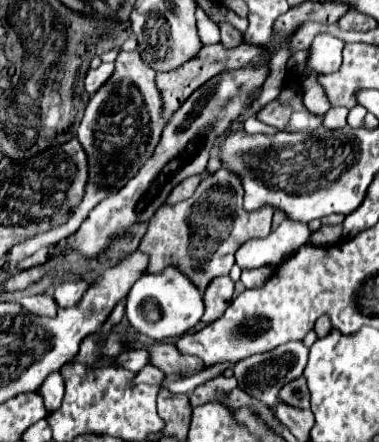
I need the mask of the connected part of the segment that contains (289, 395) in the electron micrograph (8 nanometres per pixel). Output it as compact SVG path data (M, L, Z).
M298 377L298 379L290 381L288 385L284 385L280 391L280 399L286 401L288 405L294 405L300 409L310 409L310 391L306 387L306 379Z

